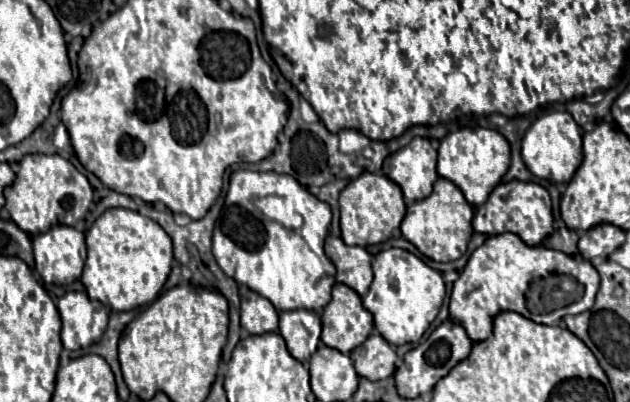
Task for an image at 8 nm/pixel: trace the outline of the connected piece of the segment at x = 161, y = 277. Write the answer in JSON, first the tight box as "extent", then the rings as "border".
{"extent":[82,209,172,311],"border":[[[130,209],[104,211],[86,233],[88,259],[82,283],[90,299],[106,303],[112,311],[130,311],[152,303],[172,269],[172,241],[150,217]]]}

